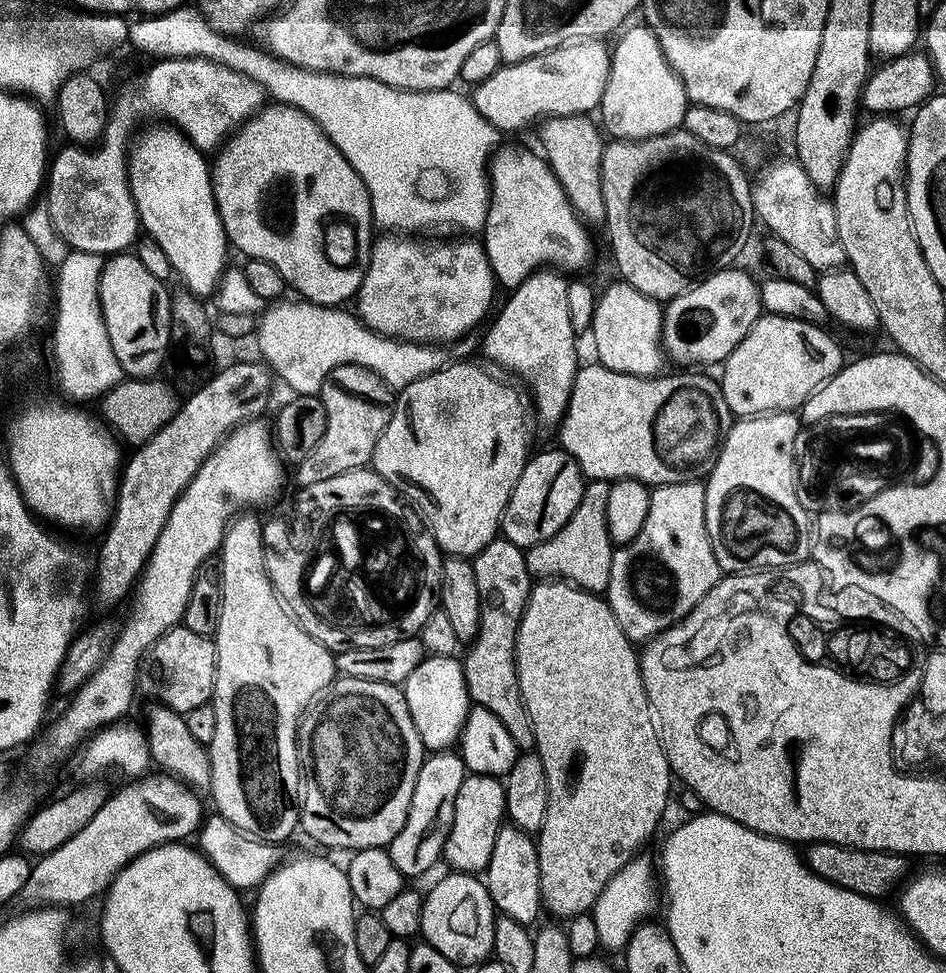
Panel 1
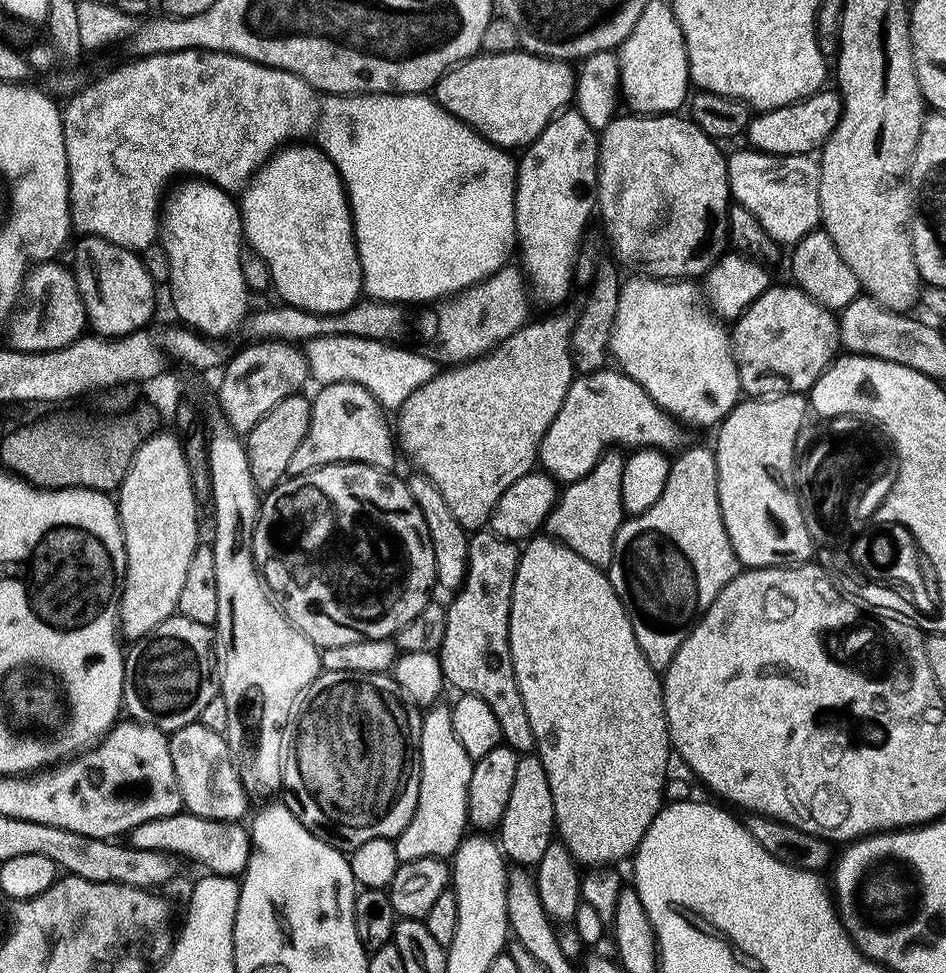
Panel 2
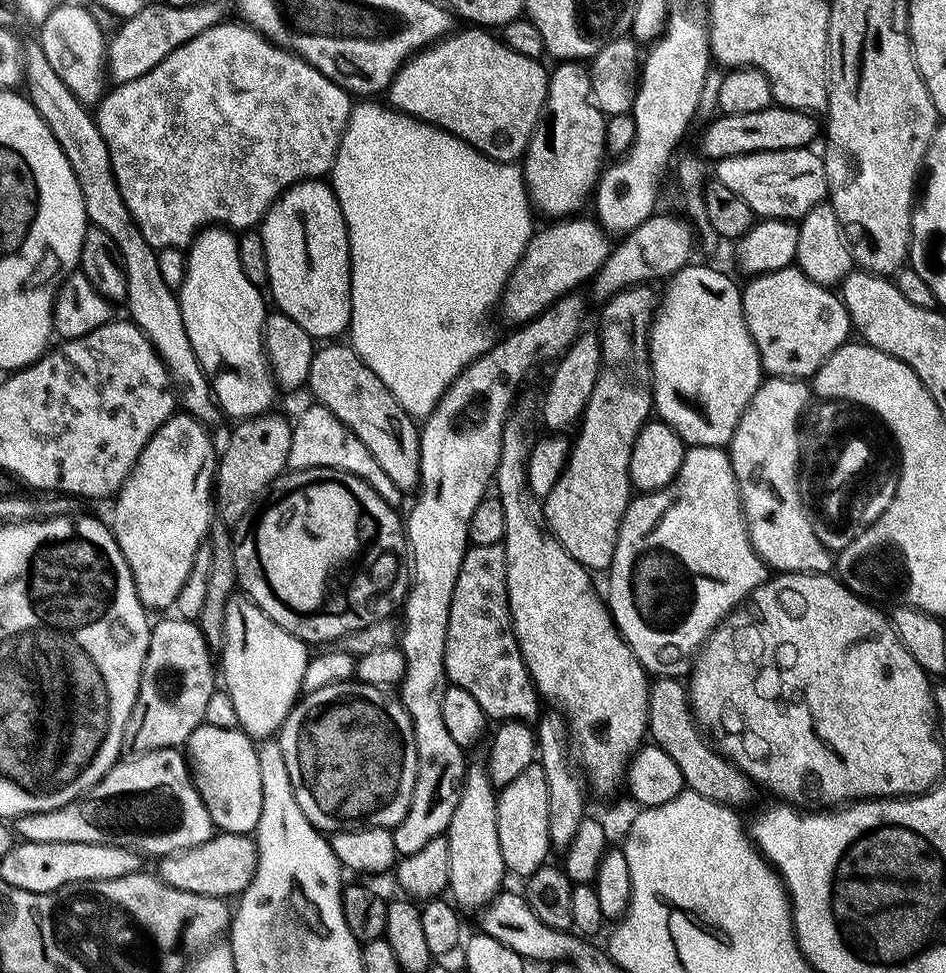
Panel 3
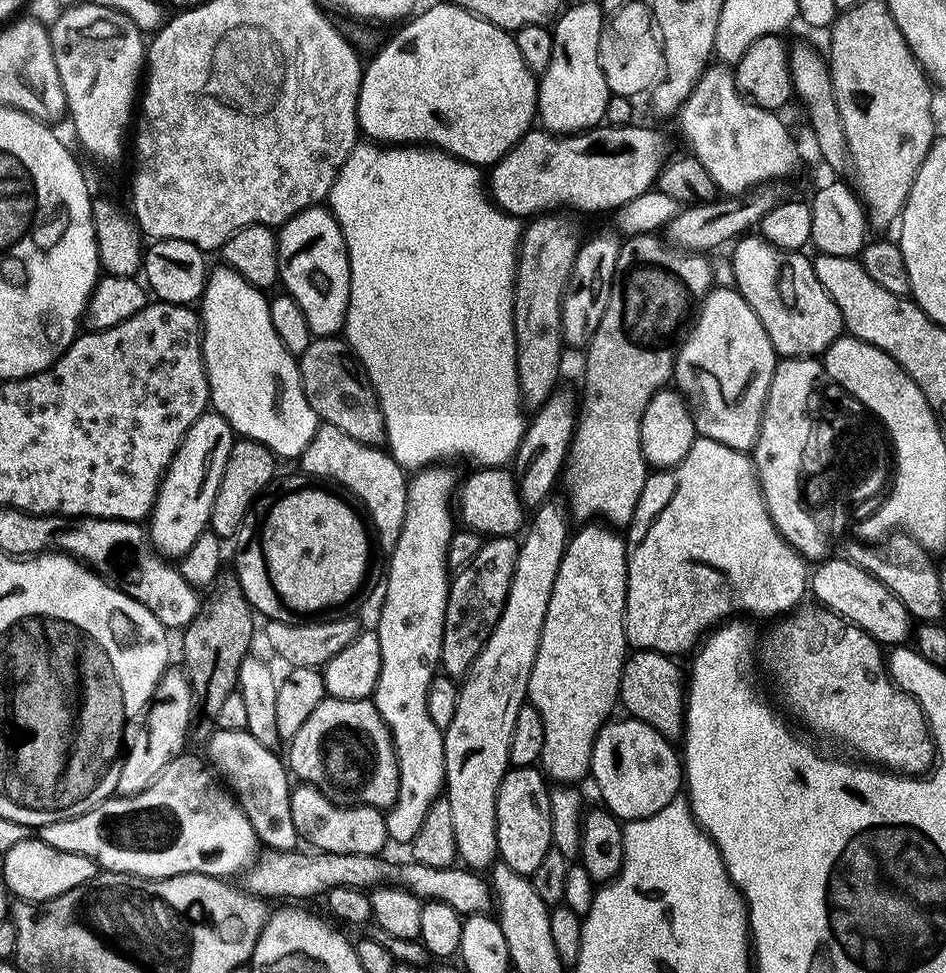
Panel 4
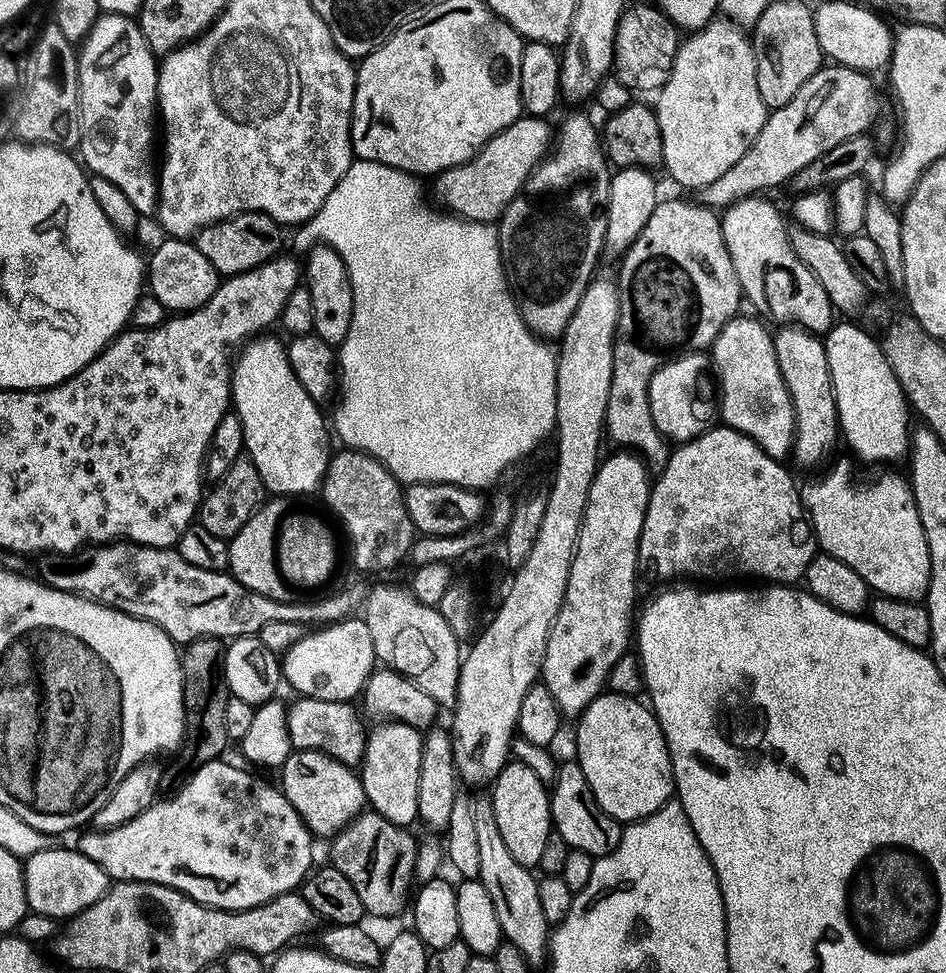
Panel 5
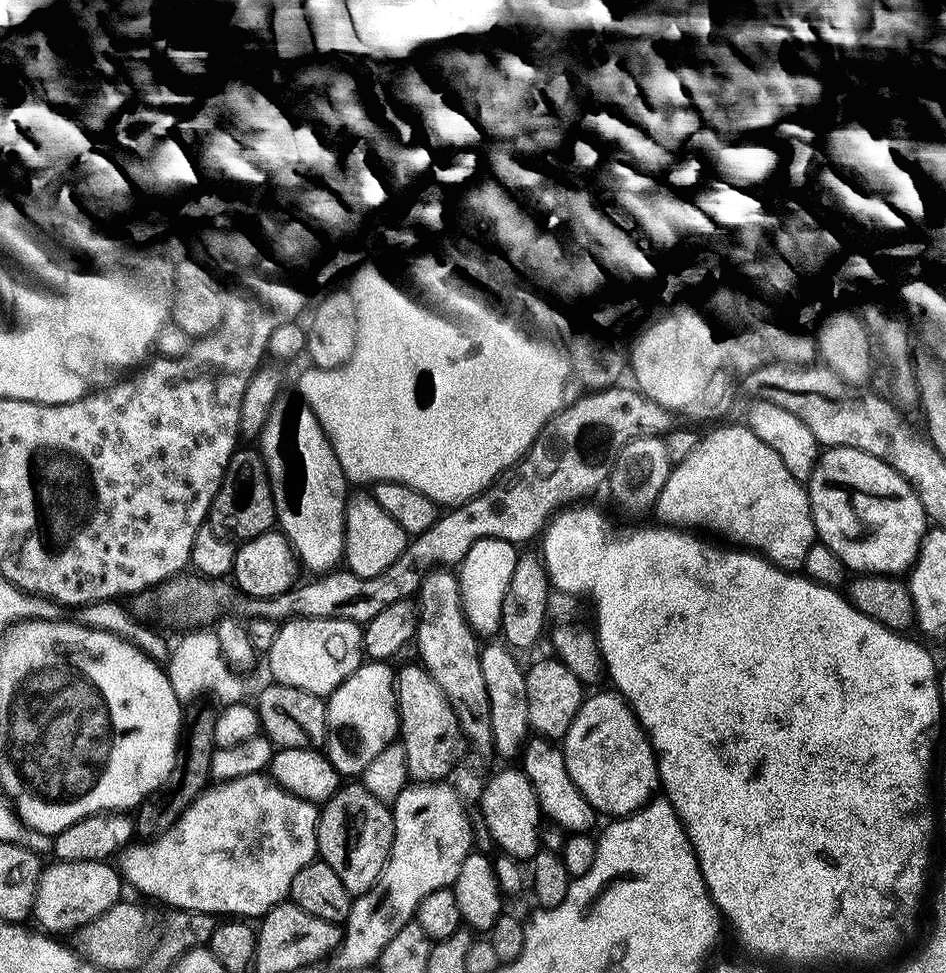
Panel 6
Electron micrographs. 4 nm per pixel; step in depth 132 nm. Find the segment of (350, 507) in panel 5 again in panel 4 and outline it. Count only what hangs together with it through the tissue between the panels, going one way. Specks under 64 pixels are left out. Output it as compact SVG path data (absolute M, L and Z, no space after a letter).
M321 423L310 438L310 444L306 446L304 453L298 457L299 464L299 471L303 475L320 482L341 484L336 486L343 489L349 497L357 496L364 503L362 512L370 525L375 547L377 544L384 554L391 554L398 542L398 534L402 532L402 522L406 516L409 481L405 469L400 467L400 463L392 455L383 447L363 444L338 427Z

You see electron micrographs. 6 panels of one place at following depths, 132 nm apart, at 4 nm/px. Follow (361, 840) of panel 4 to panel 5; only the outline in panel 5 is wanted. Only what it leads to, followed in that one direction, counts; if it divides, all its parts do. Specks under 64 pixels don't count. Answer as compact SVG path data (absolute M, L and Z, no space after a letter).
M294 750L279 769L279 787L284 796L298 810L302 822L312 831L313 837L331 838L341 832L355 816L365 811L364 787L359 775L349 765L330 758L324 752Z

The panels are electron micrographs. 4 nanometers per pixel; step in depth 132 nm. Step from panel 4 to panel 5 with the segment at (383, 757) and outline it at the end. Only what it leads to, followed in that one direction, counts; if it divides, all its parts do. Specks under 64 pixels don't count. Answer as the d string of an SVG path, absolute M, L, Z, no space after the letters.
M296 698L288 704L288 729L292 747L306 752L324 752L330 758L349 766L356 766L364 759L366 739L365 721L361 713L352 709L351 703L343 700L319 700L318 698Z

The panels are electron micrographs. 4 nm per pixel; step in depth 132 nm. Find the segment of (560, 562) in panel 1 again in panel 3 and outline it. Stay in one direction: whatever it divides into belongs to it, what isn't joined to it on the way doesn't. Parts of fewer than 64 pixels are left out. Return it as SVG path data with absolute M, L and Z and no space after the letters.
M637 284L635 288L621 288L615 292L609 300L603 301L600 312L600 328L598 327L598 335L600 338L600 349L602 350L602 362L600 363L600 373L598 374L598 382L594 382L594 394L590 394L590 402L584 408L584 414L578 421L578 429L580 433L576 436L576 441L571 441L568 450L568 461L564 464L562 474L558 478L558 482L554 482L554 486L550 490L548 496L543 497L542 503L544 513L546 514L546 522L548 529L554 534L554 538L566 550L566 554L570 554L570 558L574 558L582 567L588 569L589 573L600 574L607 573L614 562L614 550L618 546L618 534L622 526L622 518L628 509L628 503L634 499L634 489L632 479L630 478L630 454L634 450L634 442L638 438L638 434L644 429L650 417L654 412L652 402L652 364L648 361L648 333L652 331L652 317L658 307L658 292L652 289L648 284Z

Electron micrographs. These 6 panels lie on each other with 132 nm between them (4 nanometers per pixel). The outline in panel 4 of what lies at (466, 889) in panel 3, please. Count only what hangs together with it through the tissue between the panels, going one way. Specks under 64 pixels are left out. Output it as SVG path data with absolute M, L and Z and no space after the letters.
M545 500L527 521L524 540L522 536L519 541L520 553L510 594L482 650L468 669L468 675L459 685L454 722L443 729L444 782L454 818L456 855L472 870L491 869L498 856L496 792L510 767L508 755L514 722L518 718L518 710L526 702L530 670L538 654L554 578L562 562L564 545L570 539L570 516L565 505L557 500Z

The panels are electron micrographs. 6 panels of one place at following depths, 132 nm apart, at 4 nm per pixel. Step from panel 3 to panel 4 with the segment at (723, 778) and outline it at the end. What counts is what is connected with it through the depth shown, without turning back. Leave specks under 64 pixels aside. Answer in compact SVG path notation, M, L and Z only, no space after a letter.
M636 650L624 661L624 669L620 675L620 698L618 701L621 709L625 708L627 715L633 720L641 720L650 725L658 734L662 734L673 742L679 741L684 735L684 701L686 699L686 680L680 676L677 661L662 652L649 652Z

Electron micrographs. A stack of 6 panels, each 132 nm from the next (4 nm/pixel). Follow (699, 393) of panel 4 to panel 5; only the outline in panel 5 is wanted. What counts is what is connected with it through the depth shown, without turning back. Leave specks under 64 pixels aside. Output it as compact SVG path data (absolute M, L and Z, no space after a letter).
M737 315L735 320L731 320L718 334L710 349L710 360L718 377L718 416L727 427L749 436L770 458L783 461L784 455L793 451L796 438L796 415L792 409L792 399L778 370L778 358L772 345L773 333L768 333L759 319L751 320L744 315Z

